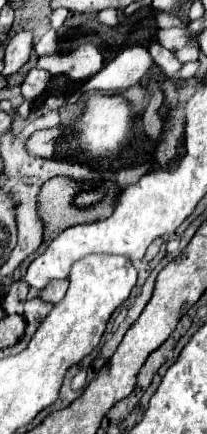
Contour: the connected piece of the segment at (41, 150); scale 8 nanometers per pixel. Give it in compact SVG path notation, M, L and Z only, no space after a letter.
M55 126L51 130L41 130L35 132L29 140L27 140L27 152L31 156L41 156L41 158L51 158L55 152L55 144L57 138L63 134L61 126Z

